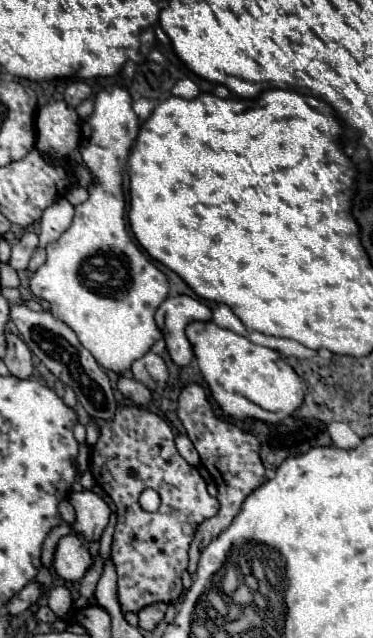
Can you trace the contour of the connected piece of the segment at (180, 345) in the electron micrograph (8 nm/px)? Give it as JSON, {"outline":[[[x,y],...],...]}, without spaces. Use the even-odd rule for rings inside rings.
{"outline":[[[186,295],[168,297],[156,311],[156,325],[166,339],[172,361],[180,367],[188,365],[194,357],[192,345],[186,337],[186,325],[190,321],[212,321],[212,311],[198,299]]]}

